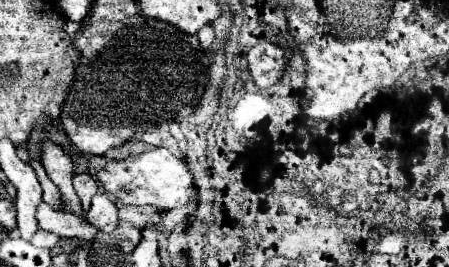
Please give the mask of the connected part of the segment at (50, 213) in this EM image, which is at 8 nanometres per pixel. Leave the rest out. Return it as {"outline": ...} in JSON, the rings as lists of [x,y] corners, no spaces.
{"outline":[[[39,203],[39,207],[37,207],[37,225],[39,225],[39,229],[51,231],[59,237],[79,237],[79,239],[89,239],[89,241],[99,233],[83,217],[55,211],[47,203]]]}

